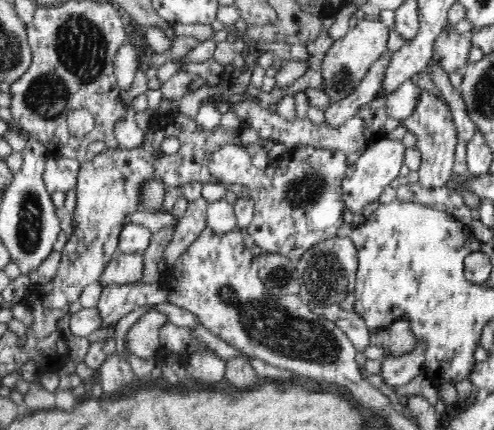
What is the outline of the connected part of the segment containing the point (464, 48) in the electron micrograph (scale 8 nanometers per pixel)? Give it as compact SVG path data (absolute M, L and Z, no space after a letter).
M447 23L433 43L432 58L443 66L447 73L463 72L471 48L471 41L461 36L459 31L455 31L451 23Z

